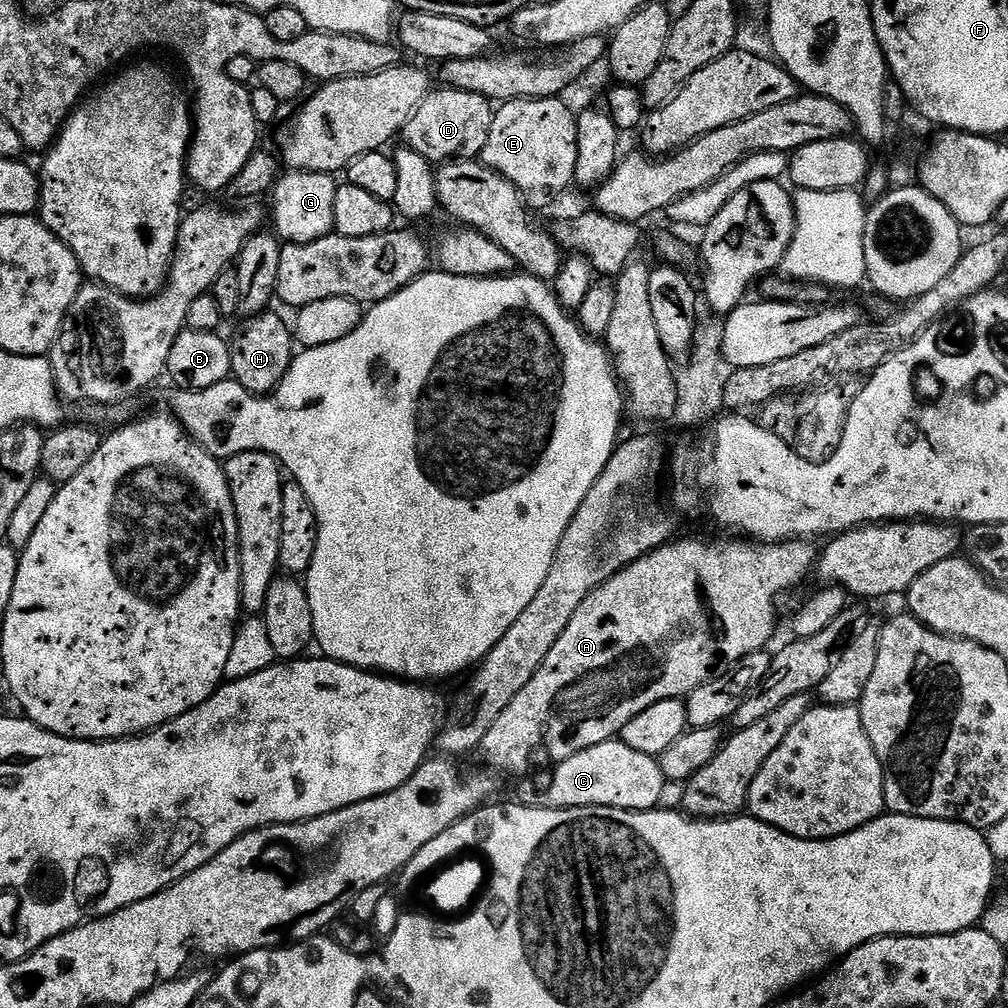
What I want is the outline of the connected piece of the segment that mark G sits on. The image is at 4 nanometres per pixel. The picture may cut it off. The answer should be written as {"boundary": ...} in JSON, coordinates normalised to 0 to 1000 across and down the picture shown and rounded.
{"boundary":[[[286,169],[269,188],[268,218],[274,221],[272,230],[282,242],[307,242],[331,230],[331,196],[335,179],[324,171],[295,171]]]}

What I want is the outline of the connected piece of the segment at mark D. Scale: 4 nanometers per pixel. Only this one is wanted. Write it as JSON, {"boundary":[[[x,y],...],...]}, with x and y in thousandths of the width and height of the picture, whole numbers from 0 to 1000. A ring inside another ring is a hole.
{"boundary":[[[443,85],[426,91],[425,96],[411,109],[403,121],[399,139],[419,157],[430,161],[447,161],[453,157],[466,159],[475,156],[486,137],[486,125],[490,114],[489,100],[478,93],[459,91]]]}

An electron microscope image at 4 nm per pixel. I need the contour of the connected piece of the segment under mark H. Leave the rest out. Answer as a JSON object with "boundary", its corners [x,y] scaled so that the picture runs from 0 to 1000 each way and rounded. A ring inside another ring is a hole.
{"boundary":[[[263,308],[256,313],[245,314],[241,318],[242,326],[228,337],[229,376],[236,378],[244,387],[248,387],[251,393],[265,393],[267,389],[273,389],[284,367],[288,367],[290,362],[291,326],[287,318],[285,321],[276,311],[270,309]]]}

